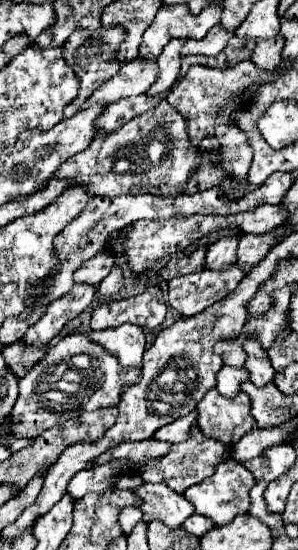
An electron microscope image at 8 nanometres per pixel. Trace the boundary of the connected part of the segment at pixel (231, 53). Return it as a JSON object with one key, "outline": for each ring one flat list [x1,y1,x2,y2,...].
{"outline":[[234,36,232,40,228,40,228,46,226,46,218,56,186,56,186,58,182,60,180,76,184,76,186,70,188,70,192,64,196,64,196,62,202,64,202,66,208,66,208,68,220,68,220,70,232,68,232,66,236,66,238,62,250,58,254,44,256,44,254,38,238,38,238,36]]}

